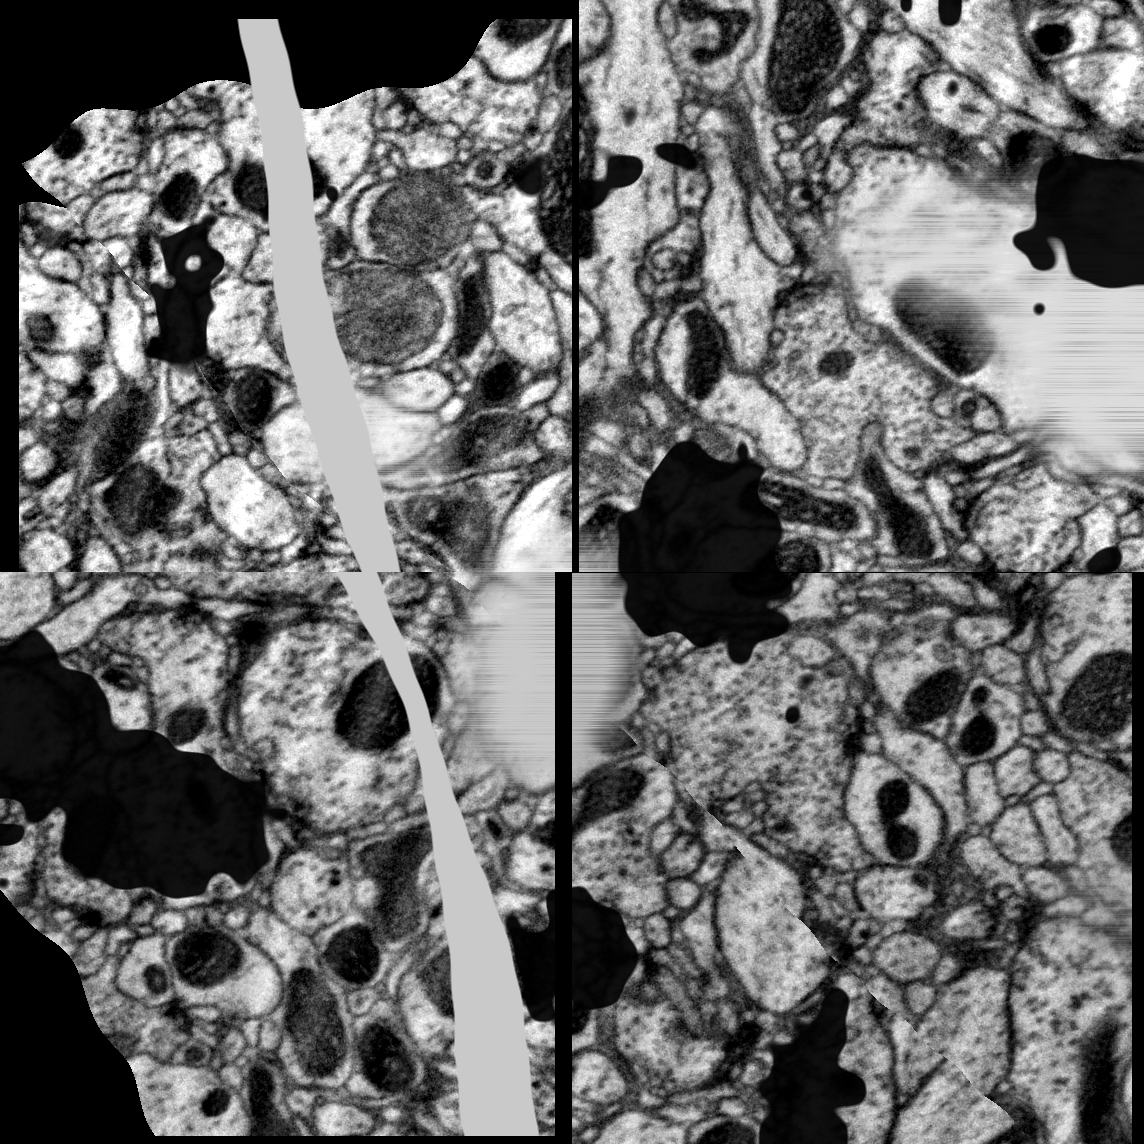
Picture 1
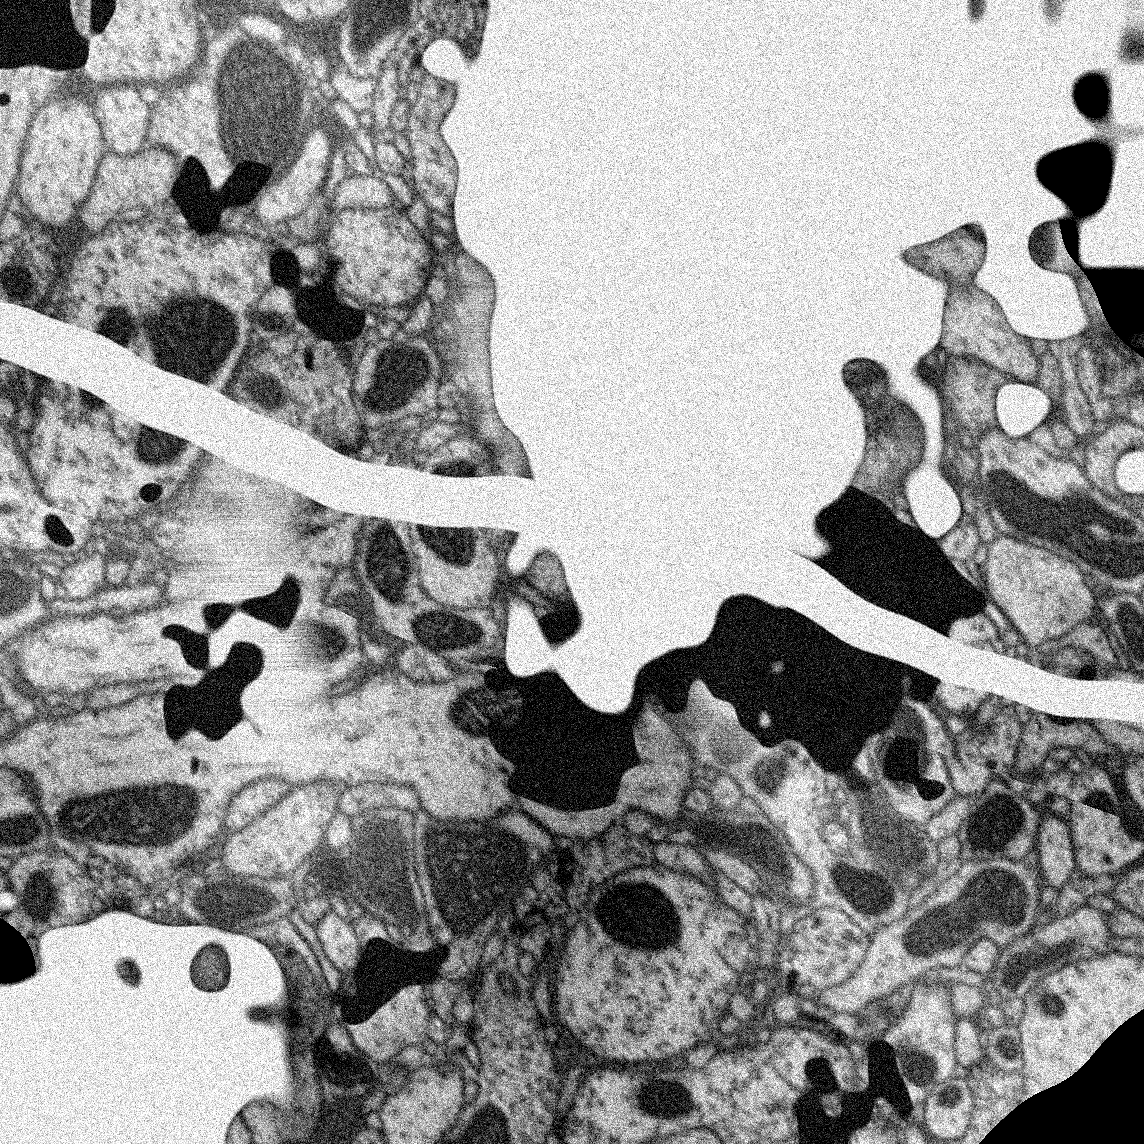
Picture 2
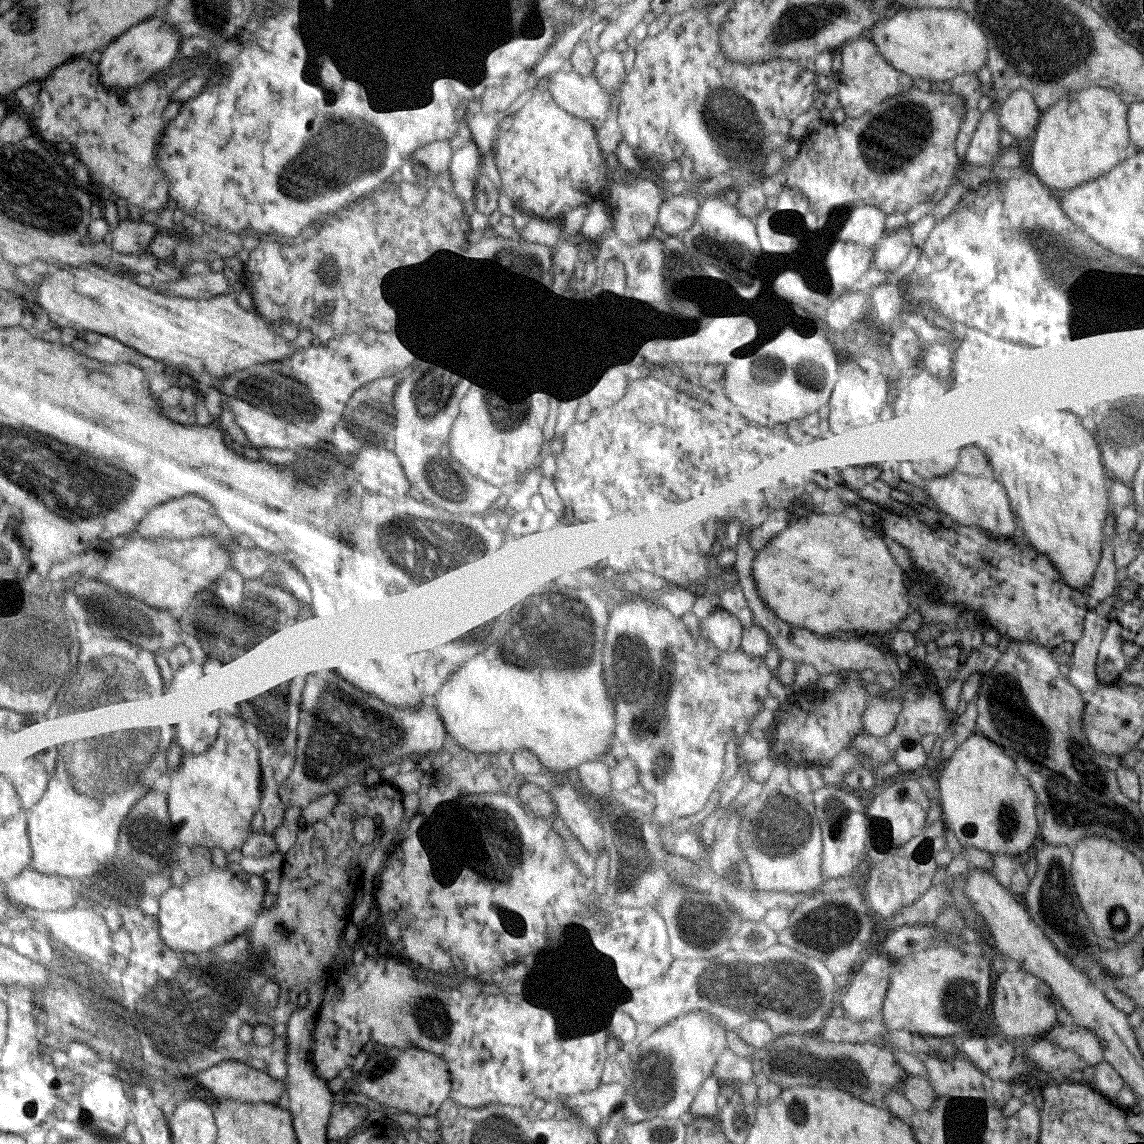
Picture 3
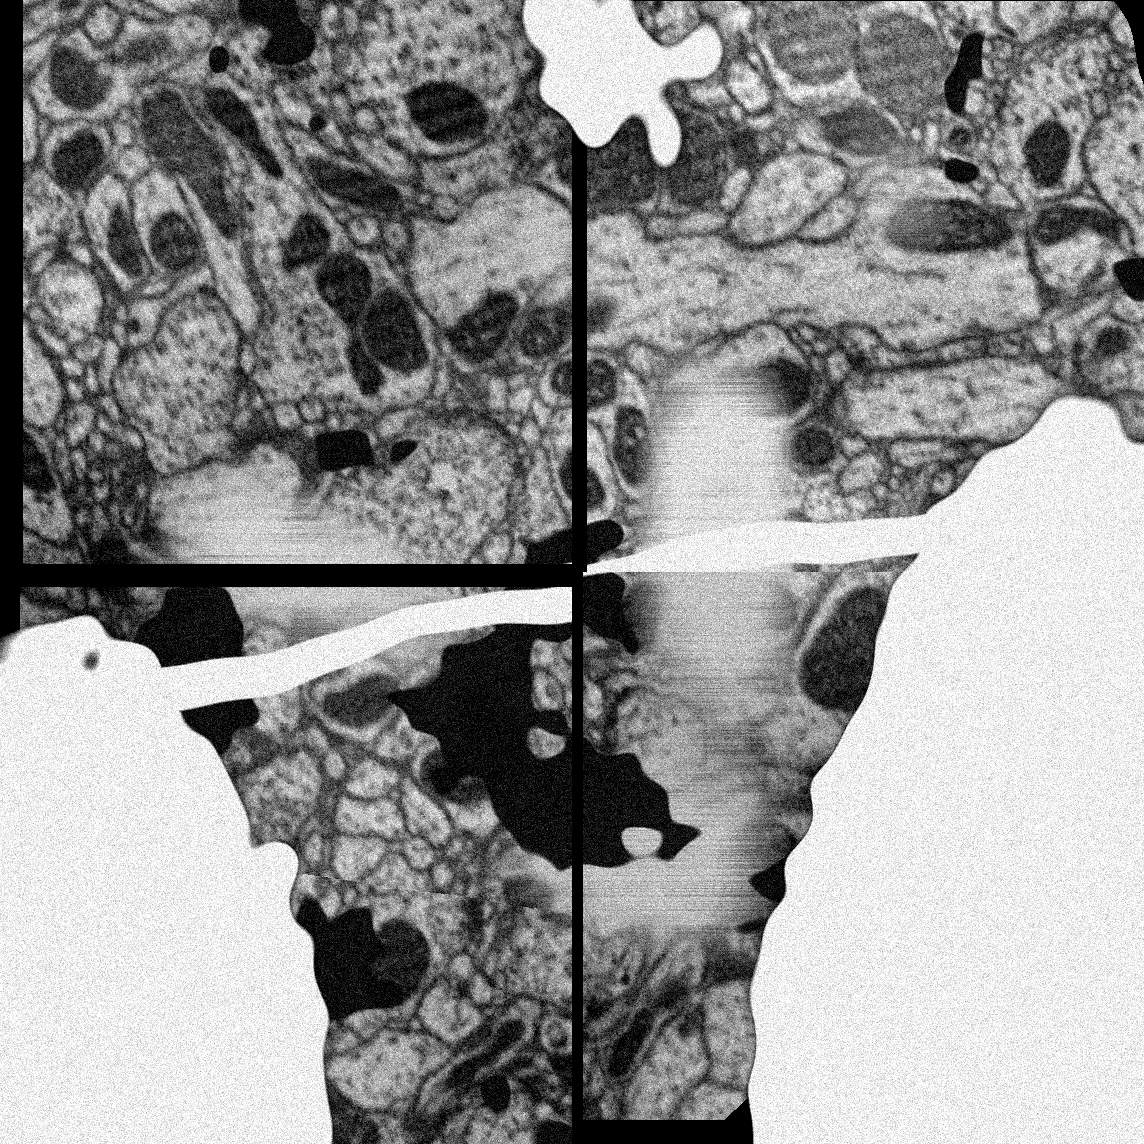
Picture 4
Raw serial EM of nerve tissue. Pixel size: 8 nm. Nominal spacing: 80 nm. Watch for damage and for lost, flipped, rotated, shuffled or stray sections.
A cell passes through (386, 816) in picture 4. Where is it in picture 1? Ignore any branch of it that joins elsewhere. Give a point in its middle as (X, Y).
(1016, 836)

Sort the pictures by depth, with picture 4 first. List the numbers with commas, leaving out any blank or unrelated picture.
4, 2, 3, 1

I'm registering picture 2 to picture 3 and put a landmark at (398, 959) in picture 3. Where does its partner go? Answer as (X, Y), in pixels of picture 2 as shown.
(616, 1064)

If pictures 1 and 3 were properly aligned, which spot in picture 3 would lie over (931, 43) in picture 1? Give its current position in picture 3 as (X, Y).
(66, 64)

